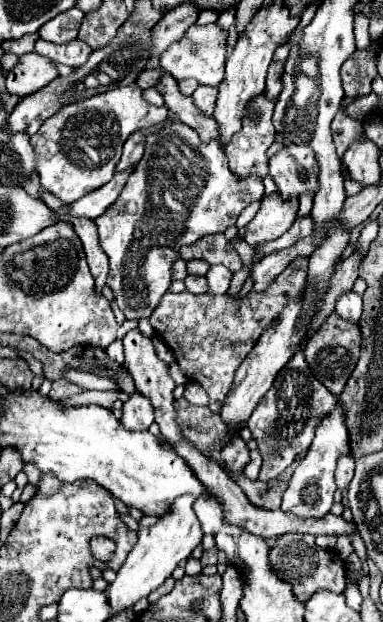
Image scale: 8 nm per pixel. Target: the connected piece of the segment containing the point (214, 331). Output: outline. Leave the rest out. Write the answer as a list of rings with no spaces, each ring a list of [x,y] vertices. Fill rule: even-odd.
[[[296,259],[278,275],[268,289],[260,293],[248,293],[240,299],[240,295],[194,295],[190,291],[182,293],[166,293],[162,303],[154,309],[150,317],[156,335],[170,347],[176,355],[176,361],[184,375],[190,381],[196,381],[204,387],[210,397],[210,409],[220,411],[224,399],[232,387],[234,371],[246,359],[262,331],[278,319],[282,307],[286,307],[286,299],[290,295],[298,295],[298,291],[306,285],[308,259]]]

